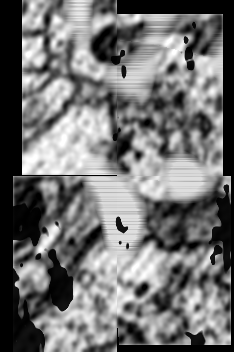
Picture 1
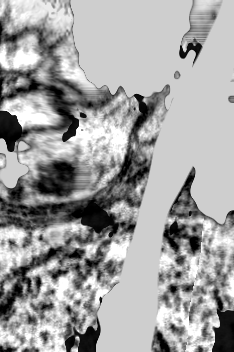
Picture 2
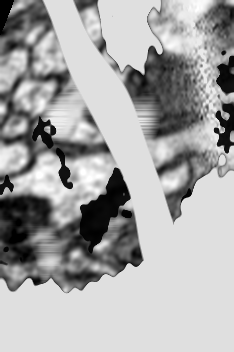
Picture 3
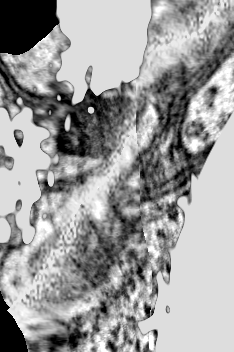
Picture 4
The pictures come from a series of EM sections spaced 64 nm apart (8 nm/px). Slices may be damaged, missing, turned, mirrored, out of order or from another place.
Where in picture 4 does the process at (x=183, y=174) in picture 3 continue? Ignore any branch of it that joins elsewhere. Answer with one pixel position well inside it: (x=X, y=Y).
(x=145, y=129)

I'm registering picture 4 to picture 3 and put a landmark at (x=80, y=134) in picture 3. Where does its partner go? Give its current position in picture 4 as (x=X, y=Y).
(x=71, y=164)

